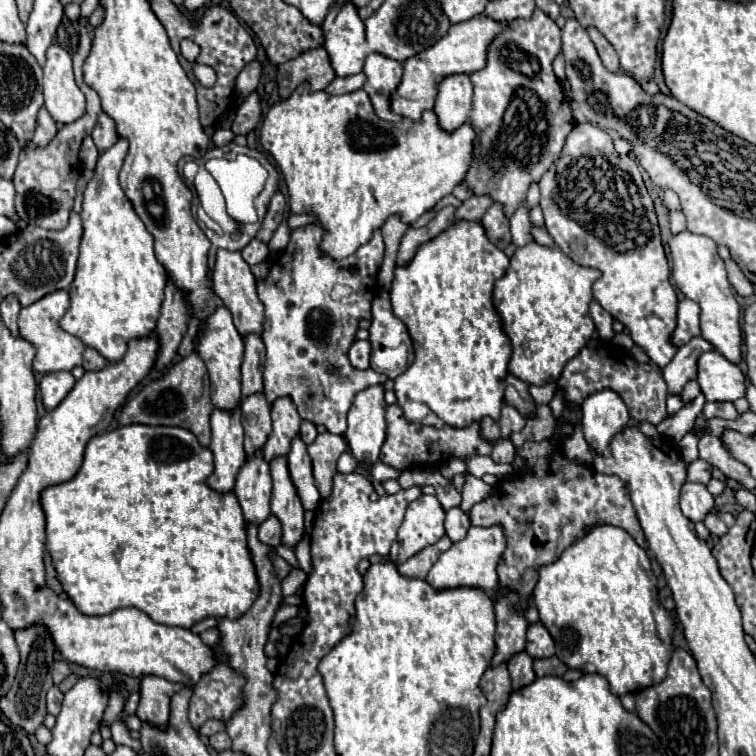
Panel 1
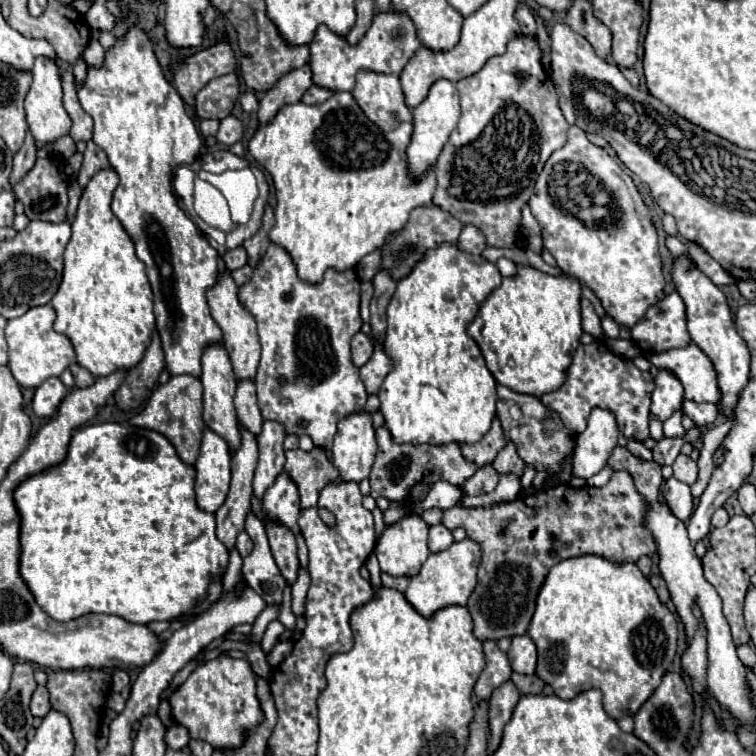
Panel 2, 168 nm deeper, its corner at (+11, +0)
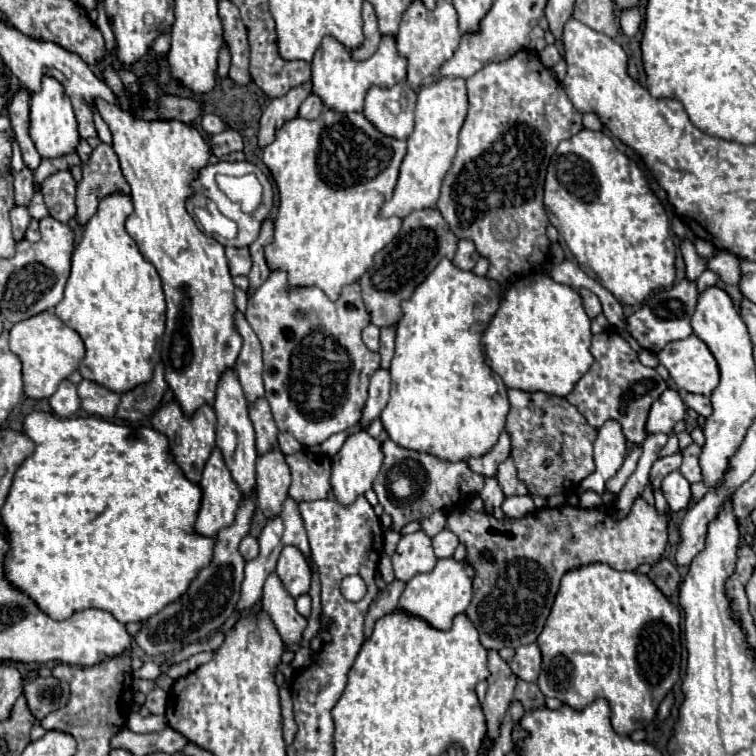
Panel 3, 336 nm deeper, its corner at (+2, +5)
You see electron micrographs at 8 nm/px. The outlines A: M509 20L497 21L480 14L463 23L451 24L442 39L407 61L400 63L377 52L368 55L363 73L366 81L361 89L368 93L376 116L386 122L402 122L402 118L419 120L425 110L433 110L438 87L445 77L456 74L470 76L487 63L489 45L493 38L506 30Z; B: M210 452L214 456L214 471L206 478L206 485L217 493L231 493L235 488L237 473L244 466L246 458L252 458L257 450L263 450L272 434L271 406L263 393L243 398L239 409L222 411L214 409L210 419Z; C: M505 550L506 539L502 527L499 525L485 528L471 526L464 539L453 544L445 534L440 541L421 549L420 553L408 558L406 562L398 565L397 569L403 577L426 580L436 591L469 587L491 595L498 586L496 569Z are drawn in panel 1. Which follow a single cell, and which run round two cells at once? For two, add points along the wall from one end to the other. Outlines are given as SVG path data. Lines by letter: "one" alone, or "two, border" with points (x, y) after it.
A: two, border (403, 63), (400, 81), (390, 97), (391, 109), (403, 117)
B: two, border (239, 408), (240, 422), (244, 434), (243, 448), (247, 457)
C: two, border (453, 544), (437, 557), (426, 573), (425, 579)

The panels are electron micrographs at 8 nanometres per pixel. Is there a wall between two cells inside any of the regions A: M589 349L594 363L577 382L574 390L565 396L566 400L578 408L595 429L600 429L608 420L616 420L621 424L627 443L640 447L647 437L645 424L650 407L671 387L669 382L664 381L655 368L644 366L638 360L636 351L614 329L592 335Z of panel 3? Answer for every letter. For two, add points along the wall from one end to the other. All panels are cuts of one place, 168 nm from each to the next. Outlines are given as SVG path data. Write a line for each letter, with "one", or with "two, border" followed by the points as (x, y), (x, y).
A: one

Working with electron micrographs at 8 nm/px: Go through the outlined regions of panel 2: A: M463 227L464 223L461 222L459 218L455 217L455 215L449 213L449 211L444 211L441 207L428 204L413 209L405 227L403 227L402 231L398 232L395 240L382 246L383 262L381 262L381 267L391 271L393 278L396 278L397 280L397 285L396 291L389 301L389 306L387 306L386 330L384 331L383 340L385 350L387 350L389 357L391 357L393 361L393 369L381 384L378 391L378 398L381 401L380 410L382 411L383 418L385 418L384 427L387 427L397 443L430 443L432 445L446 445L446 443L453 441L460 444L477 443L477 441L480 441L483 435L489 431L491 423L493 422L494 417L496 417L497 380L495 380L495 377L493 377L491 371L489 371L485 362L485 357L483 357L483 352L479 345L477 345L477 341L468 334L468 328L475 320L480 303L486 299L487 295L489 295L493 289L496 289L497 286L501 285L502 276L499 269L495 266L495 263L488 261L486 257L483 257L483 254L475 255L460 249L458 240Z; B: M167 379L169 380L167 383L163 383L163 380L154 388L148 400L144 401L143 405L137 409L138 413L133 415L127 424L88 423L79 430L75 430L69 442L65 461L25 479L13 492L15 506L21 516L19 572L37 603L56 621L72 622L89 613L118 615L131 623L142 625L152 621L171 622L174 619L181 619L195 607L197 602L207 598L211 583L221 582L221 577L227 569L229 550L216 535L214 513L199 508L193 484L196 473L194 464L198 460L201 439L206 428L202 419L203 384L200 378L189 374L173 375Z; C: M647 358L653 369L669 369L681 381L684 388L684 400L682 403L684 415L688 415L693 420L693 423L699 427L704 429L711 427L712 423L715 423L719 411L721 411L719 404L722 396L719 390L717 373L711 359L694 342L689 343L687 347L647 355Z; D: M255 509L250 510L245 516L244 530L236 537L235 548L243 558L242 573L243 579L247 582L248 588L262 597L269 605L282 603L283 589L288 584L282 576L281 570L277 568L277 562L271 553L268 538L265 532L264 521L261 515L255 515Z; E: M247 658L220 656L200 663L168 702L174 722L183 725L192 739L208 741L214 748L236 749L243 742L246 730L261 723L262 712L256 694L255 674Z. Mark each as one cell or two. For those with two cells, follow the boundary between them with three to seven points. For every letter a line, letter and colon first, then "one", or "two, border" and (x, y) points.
A: two, border (457, 242), (441, 242), (427, 249), (412, 268), (397, 281)
B: two, border (128, 423), (160, 432), (174, 446), (178, 456), (193, 466)
C: two, border (684, 400), (713, 402), (718, 405)
D: two, border (244, 529), (253, 546), (243, 558)
E: one

